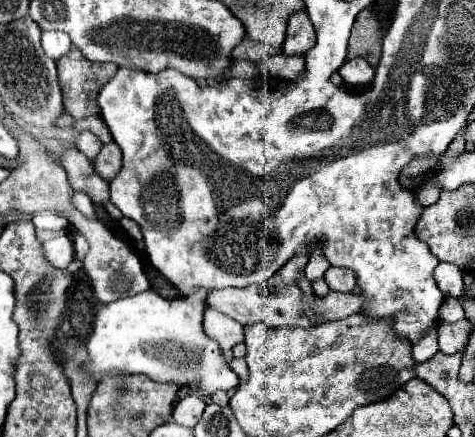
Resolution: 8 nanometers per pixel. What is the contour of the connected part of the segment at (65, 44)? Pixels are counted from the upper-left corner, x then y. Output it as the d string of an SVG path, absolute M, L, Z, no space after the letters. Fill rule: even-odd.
M48 30L48 32L42 32L42 48L52 60L58 60L70 52L72 42L70 42L66 32L58 32L58 30L50 32Z

